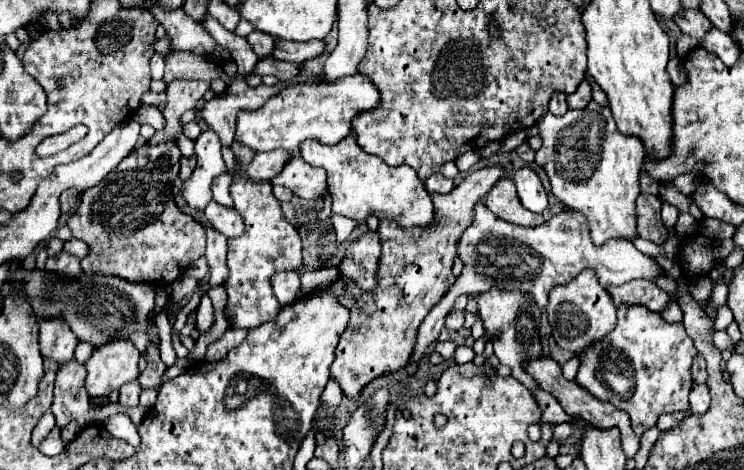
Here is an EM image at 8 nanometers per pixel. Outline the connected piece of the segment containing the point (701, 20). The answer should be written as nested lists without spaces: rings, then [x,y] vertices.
[[[684,11],[682,19],[676,19],[676,25],[682,29],[682,33],[696,37],[698,41],[704,39],[704,35],[712,29],[712,23],[706,19],[702,11]]]

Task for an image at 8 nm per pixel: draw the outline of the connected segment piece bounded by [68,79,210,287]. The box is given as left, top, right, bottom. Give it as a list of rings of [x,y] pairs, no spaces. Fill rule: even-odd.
[[[180,79],[180,81],[168,83],[168,87],[166,87],[168,101],[166,101],[166,107],[162,109],[162,117],[166,119],[164,129],[162,129],[162,131],[156,131],[154,137],[152,137],[150,141],[146,141],[146,145],[134,149],[128,157],[124,157],[122,163],[110,173],[110,175],[112,175],[112,181],[102,181],[98,187],[90,187],[90,191],[84,191],[84,193],[82,193],[80,207],[78,207],[78,211],[68,219],[68,227],[70,227],[70,231],[72,231],[72,235],[74,235],[76,239],[82,239],[82,241],[90,247],[90,253],[82,259],[82,269],[84,269],[84,271],[116,273],[116,275],[120,275],[120,277],[124,277],[124,279],[128,279],[128,281],[146,281],[146,283],[154,283],[154,285],[160,285],[160,287],[162,287],[162,285],[174,283],[174,281],[180,277],[180,265],[182,265],[182,275],[184,275],[184,271],[188,269],[188,265],[190,265],[192,261],[196,261],[198,257],[204,255],[204,247],[206,247],[206,233],[204,233],[204,227],[202,227],[198,221],[194,221],[190,215],[186,215],[186,213],[182,213],[182,211],[178,209],[178,205],[176,205],[176,201],[174,201],[174,195],[172,195],[172,183],[170,183],[170,179],[178,179],[178,173],[180,173],[180,159],[182,159],[182,153],[180,153],[180,149],[178,149],[178,145],[176,145],[176,137],[182,133],[182,121],[180,121],[180,119],[182,119],[182,115],[184,115],[186,111],[190,111],[190,109],[194,109],[194,107],[200,105],[200,101],[202,101],[202,97],[204,97],[204,93],[206,93],[208,89],[210,89],[210,83],[208,83],[208,81],[186,81],[186,79]]]

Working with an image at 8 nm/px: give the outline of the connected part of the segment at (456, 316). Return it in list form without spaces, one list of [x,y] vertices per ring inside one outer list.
[[[450,311],[446,317],[446,327],[458,331],[464,325],[464,311]]]

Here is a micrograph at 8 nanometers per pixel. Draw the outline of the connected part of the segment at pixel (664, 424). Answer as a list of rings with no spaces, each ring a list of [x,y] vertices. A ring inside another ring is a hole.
[[[688,411],[662,413],[662,415],[658,417],[658,423],[656,423],[656,427],[658,427],[660,431],[668,431],[668,429],[674,429],[674,427],[678,427],[678,425],[680,425],[680,421],[682,421],[686,415],[688,415]]]

